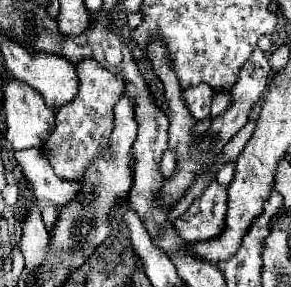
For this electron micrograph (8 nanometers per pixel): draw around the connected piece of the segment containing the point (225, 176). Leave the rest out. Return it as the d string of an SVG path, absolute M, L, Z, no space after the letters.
M224 162L216 174L216 180L218 180L218 184L228 186L232 182L232 178L234 178L234 162Z

